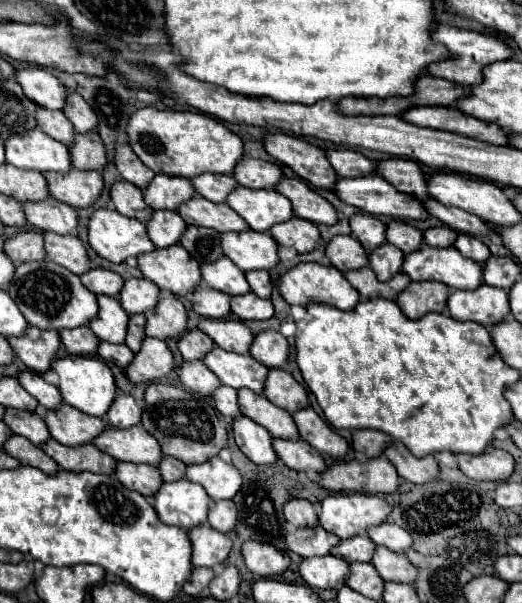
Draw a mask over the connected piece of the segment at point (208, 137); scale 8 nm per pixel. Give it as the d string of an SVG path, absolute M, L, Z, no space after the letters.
M143 107L131 115L127 125L129 145L135 155L153 171L175 177L193 179L201 173L231 175L237 161L243 157L241 139L219 121L193 111L173 111Z

